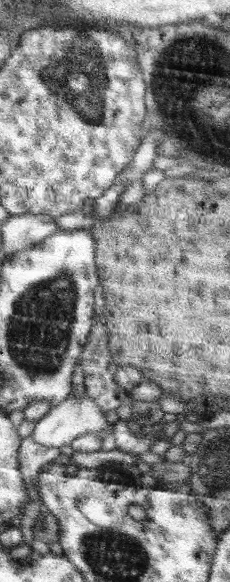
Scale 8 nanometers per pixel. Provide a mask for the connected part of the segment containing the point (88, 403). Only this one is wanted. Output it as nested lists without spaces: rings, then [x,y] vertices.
[[[86,395],[76,398],[76,396],[69,396],[60,405],[51,407],[50,411],[35,422],[35,428],[32,433],[32,440],[38,445],[46,447],[64,447],[64,445],[71,445],[74,439],[80,438],[84,434],[94,433],[102,437],[101,447],[104,451],[110,451],[115,448],[116,440],[114,440],[113,432],[114,423],[106,420],[105,412],[101,410],[96,404],[96,399],[92,395]]]

